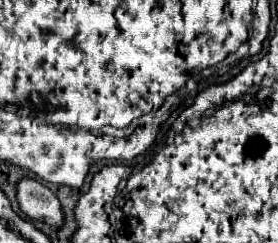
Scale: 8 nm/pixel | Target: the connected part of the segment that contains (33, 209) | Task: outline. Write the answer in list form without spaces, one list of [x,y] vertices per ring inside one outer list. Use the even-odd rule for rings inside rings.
[[[23,179],[17,187],[17,199],[21,205],[21,211],[37,221],[43,221],[47,225],[61,227],[65,217],[59,199],[49,191],[49,187],[39,185],[33,179]]]

